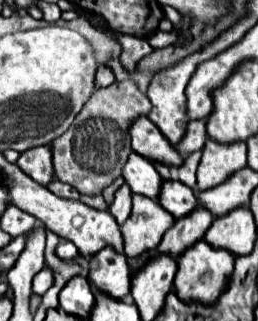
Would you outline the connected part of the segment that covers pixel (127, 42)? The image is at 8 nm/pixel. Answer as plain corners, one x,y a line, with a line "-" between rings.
113,30
113,33
119,37
119,43
123,47
121,53
121,61
125,65
125,69
135,69
137,61
143,59
143,55
151,53
153,47
147,43
147,39
139,39
139,37
127,37
127,35
119,35
119,32

